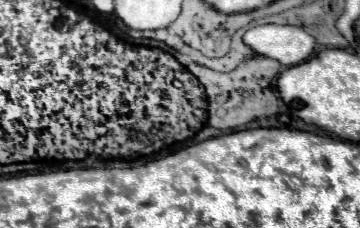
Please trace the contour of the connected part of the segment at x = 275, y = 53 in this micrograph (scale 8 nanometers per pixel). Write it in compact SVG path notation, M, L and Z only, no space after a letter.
M290 25L252 27L244 33L244 43L256 55L276 59L284 67L292 67L306 61L316 49L316 41L304 29Z

